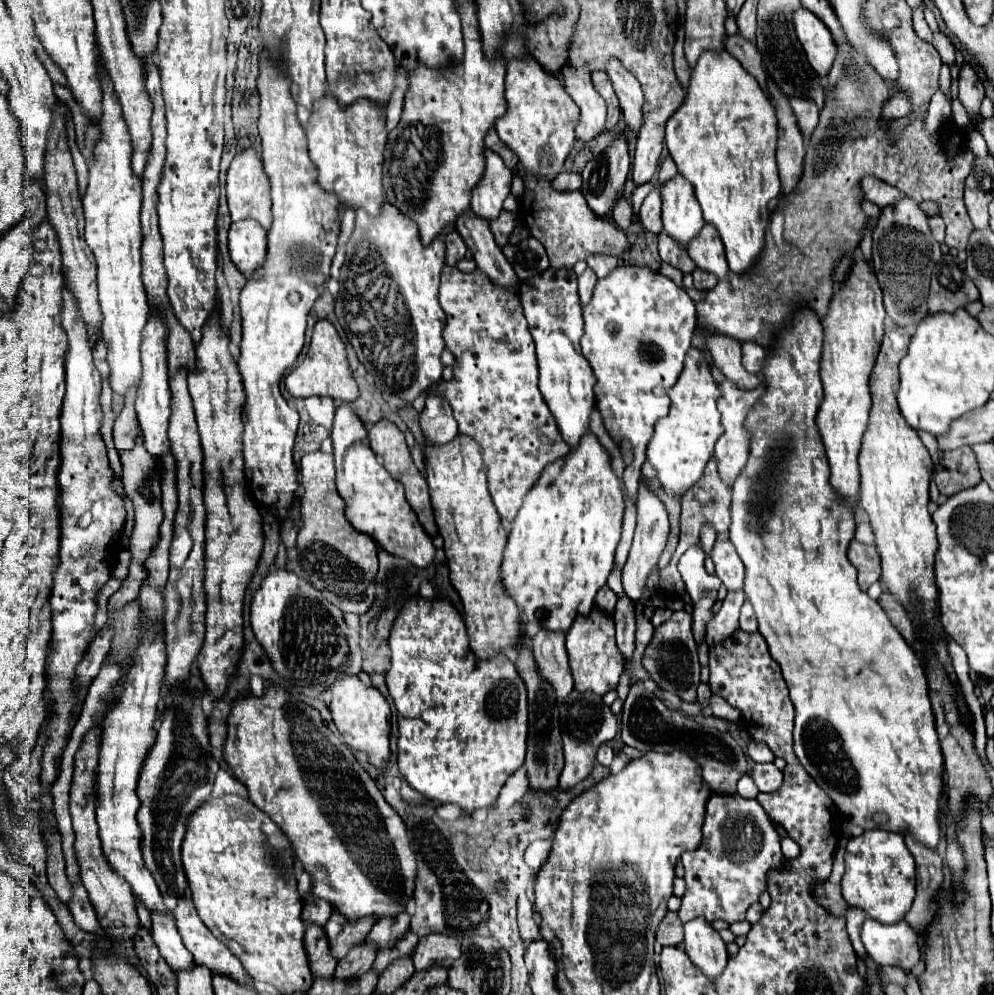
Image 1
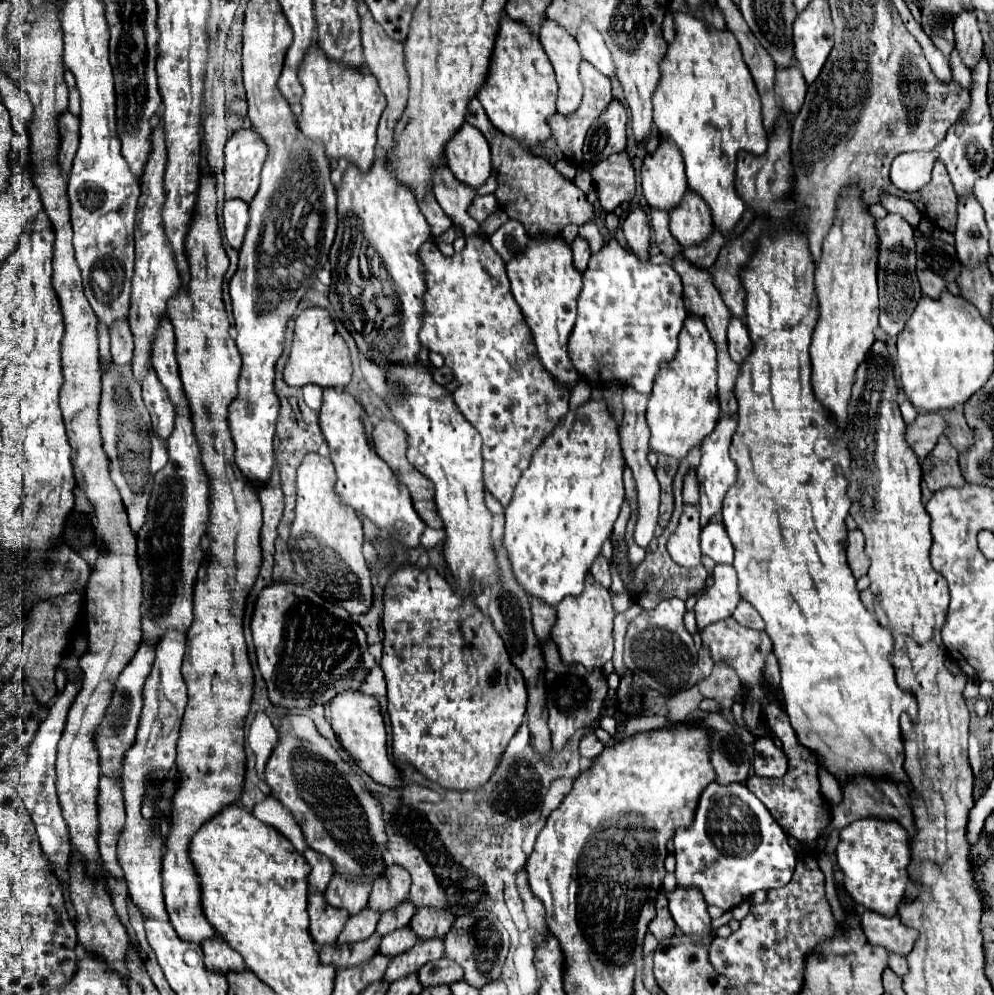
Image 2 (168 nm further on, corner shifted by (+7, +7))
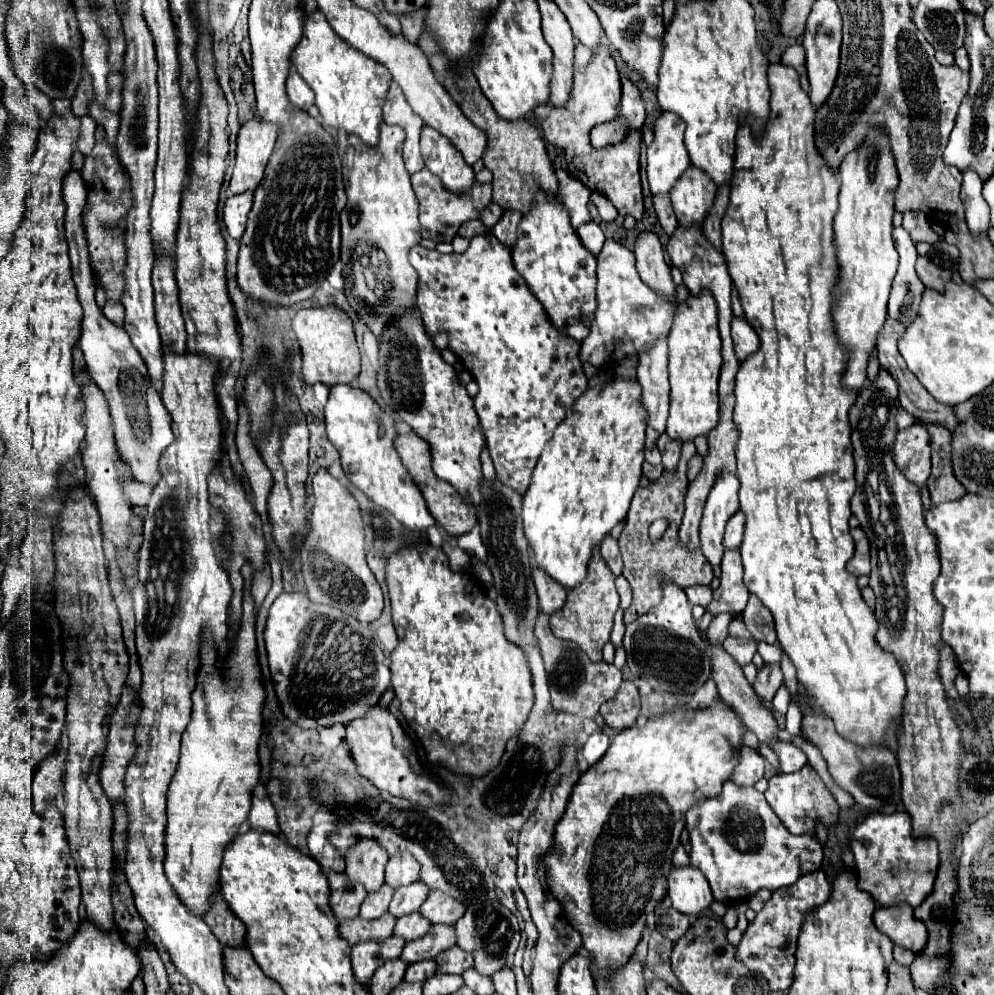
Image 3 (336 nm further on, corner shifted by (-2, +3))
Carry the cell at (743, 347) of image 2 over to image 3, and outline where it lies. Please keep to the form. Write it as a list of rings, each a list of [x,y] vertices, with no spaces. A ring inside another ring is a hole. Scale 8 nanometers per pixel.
[[[744,317],[732,319],[732,339],[734,339],[736,357],[740,361],[746,361],[758,349],[758,335]]]

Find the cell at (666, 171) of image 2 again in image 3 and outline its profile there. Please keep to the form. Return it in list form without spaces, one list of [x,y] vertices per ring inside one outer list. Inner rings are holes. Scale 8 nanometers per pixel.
[[[660,115],[654,127],[654,141],[648,147],[648,183],[652,195],[670,193],[682,173],[690,167],[688,151],[682,143],[684,121],[674,115]]]

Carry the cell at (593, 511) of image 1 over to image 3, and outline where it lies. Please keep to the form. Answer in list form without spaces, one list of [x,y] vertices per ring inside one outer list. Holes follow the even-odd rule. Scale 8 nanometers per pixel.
[[[616,379],[604,387],[592,387],[582,393],[568,411],[566,419],[556,427],[554,437],[546,443],[532,483],[524,495],[522,521],[524,535],[536,565],[548,573],[564,589],[574,589],[588,575],[592,551],[628,513],[634,491],[642,477],[644,463],[644,411],[640,411],[640,385],[636,381]]]

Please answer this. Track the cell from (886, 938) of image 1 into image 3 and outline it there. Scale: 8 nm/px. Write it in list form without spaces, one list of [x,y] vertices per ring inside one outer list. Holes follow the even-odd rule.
[[[900,905],[900,907],[878,907],[874,911],[874,925],[880,933],[888,935],[896,945],[920,951],[924,943],[928,941],[928,931],[924,923],[920,923],[914,917],[912,907]]]

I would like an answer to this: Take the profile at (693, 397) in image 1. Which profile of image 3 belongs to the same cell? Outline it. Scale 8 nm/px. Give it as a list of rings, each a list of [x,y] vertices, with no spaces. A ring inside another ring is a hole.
[[[712,295],[688,297],[678,307],[674,327],[668,335],[668,375],[670,375],[670,417],[666,423],[666,435],[678,441],[694,441],[700,435],[708,435],[718,425],[718,371],[720,371],[720,335],[716,319],[716,301]]]

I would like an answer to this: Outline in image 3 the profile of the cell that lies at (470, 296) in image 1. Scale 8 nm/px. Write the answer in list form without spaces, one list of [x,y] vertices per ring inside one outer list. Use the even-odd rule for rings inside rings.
[[[490,231],[470,239],[470,247],[464,253],[442,255],[436,249],[422,245],[412,247],[410,263],[420,275],[416,307],[424,321],[424,329],[430,337],[438,333],[448,335],[448,349],[462,361],[464,369],[474,377],[480,391],[474,397],[474,407],[488,441],[488,451],[494,461],[498,479],[524,495],[536,461],[544,445],[552,439],[556,425],[566,417],[572,403],[588,389],[588,379],[582,371],[582,363],[576,355],[578,343],[560,339],[556,329],[548,323],[538,299],[530,295],[528,285],[512,265],[510,249],[502,245]]]

